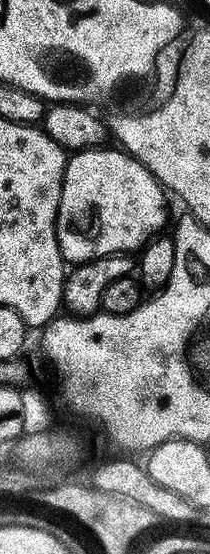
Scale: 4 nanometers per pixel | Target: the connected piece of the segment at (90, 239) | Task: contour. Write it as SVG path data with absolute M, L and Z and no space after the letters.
M108 148L87 149L85 153L75 154L69 160L64 176L56 230L65 262L76 267L86 265L89 261L101 261L104 257L139 254L145 246L165 232L164 224L168 221L168 201L164 198L166 190L155 175L119 148Z

